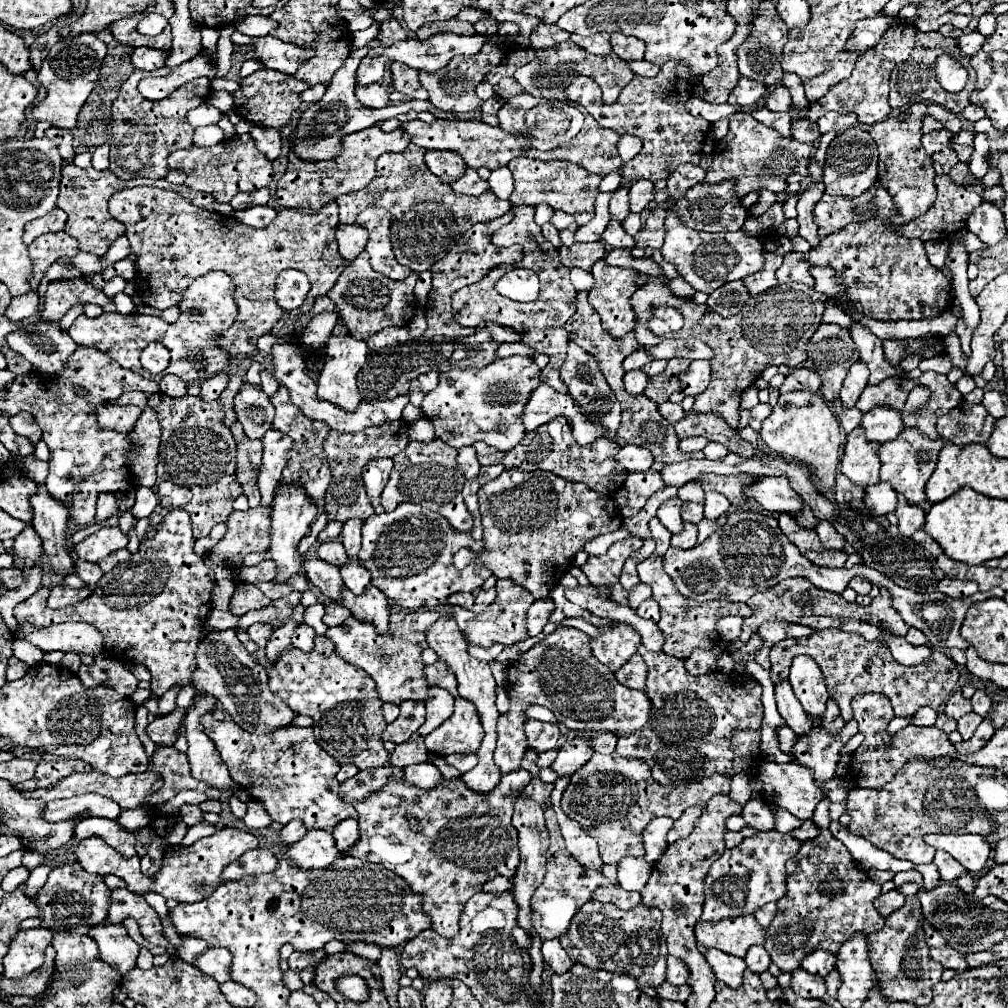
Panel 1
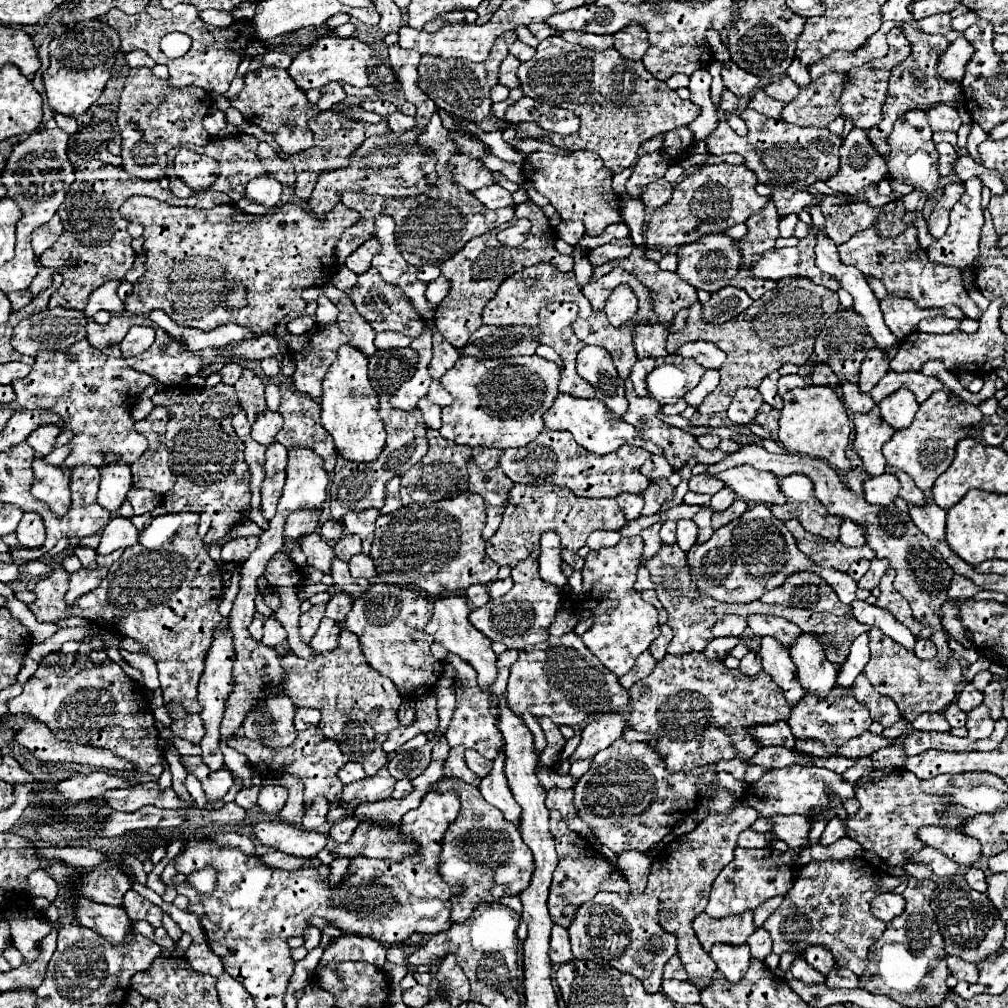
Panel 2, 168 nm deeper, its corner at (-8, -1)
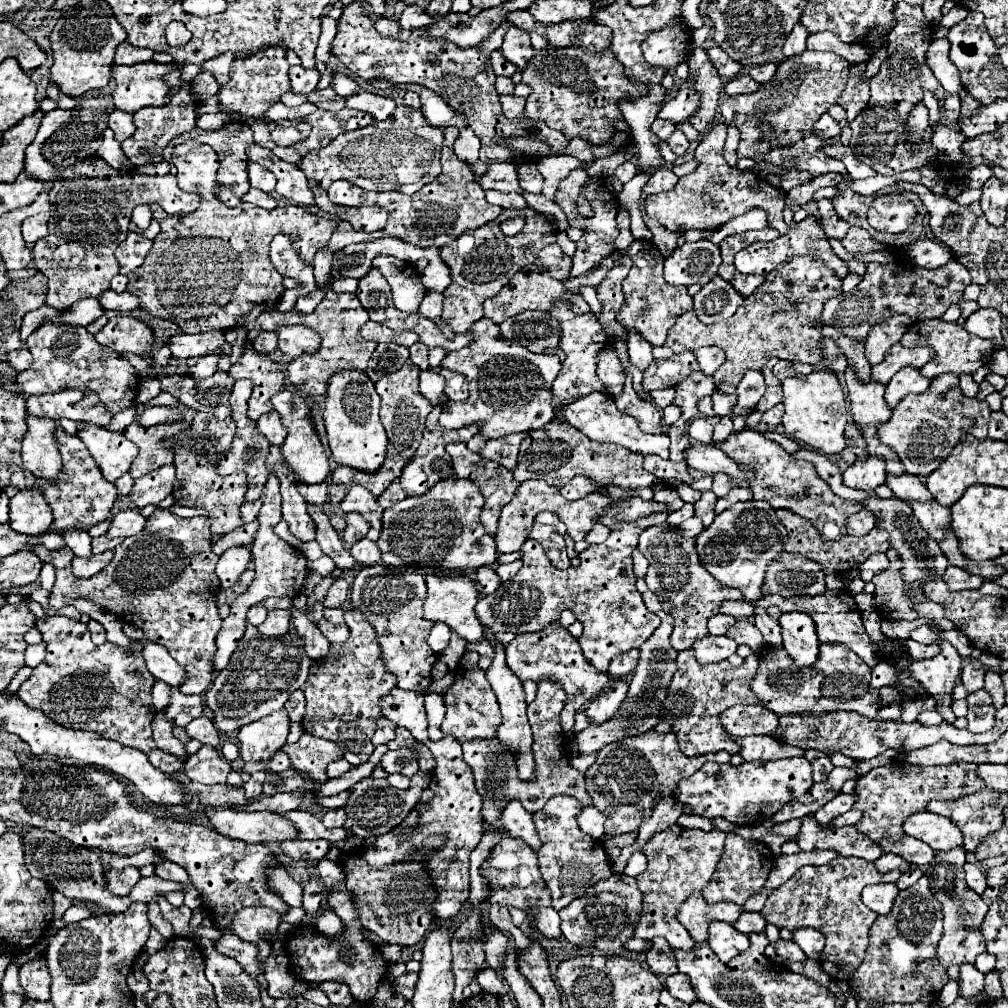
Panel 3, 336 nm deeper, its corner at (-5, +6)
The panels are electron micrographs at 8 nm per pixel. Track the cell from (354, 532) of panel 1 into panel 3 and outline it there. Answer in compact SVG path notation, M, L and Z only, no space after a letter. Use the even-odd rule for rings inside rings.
M352 487L346 493L344 501L340 503L340 509L344 513L350 513L350 511L360 513L370 523L370 531L368 531L366 537L372 539L372 541L378 541L380 529L382 529L382 511L384 509L378 505L376 497L368 489L364 489L364 487Z

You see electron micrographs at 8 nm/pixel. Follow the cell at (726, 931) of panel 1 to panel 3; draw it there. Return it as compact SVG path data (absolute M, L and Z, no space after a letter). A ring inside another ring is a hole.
M694 893L694 897L688 897L684 905L680 905L676 919L688 929L690 937L698 943L708 939L708 923L710 921L724 921L724 923L734 923L742 913L740 905L732 903L716 903L708 905L700 893Z

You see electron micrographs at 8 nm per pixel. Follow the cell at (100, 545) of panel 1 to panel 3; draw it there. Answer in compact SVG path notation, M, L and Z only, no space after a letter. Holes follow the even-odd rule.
M136 509L118 511L112 519L108 535L110 537L130 537L130 535L140 533L144 527L146 527L146 517L142 517L140 511Z

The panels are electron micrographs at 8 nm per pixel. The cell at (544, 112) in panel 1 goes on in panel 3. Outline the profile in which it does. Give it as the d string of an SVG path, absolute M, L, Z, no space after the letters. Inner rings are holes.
M508 94L500 95L500 101L502 101L502 109L504 109L504 115L506 115L506 117L509 119L524 116L525 106L527 103L526 98Z

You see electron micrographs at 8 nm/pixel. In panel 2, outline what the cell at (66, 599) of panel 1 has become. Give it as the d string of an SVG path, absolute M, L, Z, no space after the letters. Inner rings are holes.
M81 568L79 572L71 574L69 576L69 592L65 594L67 604L73 604L79 596L95 590L101 584L101 580L105 578L105 574L107 574L107 568L97 568L97 570Z

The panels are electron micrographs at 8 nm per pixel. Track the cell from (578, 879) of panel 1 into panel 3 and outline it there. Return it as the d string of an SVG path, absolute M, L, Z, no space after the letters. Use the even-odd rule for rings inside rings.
M556 795L552 797L540 811L534 813L534 823L536 823L536 829L540 833L540 839L542 839L542 847L538 849L538 865L540 865L540 873L544 877L544 883L552 895L552 909L560 911L564 909L568 903L572 903L574 899L582 897L586 893L588 887L592 887L594 883L606 879L612 875L612 865L610 865L610 857L606 855L604 851L604 845L602 841L596 841L592 837L588 837L586 833L580 831L578 823L576 823L576 817L580 813L580 801L576 801L574 797L568 797L568 795Z

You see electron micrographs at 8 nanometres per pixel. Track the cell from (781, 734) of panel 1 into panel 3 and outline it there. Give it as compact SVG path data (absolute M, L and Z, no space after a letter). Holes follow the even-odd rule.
M734 705L720 715L720 723L734 737L772 735L778 723L778 715L762 705Z

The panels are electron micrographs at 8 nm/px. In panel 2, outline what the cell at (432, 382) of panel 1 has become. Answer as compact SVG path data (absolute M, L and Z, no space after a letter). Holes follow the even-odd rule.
M439 332L433 336L433 358L429 364L429 374L433 380L441 380L441 376L459 360L459 352L451 346Z

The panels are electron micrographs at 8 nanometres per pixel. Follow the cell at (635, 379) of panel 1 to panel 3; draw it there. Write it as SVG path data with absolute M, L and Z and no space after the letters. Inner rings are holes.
M634 329L628 331L628 355L640 371L646 371L652 361L652 345L648 345L648 341L644 341Z

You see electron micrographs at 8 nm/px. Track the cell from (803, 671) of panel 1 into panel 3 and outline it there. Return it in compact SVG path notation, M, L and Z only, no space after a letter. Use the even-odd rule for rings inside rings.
M800 611L782 613L780 617L782 627L782 645L788 651L788 655L796 661L798 667L814 665L818 657L818 637L816 637L816 625L812 617Z

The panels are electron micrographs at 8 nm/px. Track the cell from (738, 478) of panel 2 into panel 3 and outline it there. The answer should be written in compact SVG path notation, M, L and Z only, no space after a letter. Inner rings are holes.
M690 441L690 447L686 449L686 463L690 469L704 471L708 475L714 473L726 473L738 483L746 483L754 477L752 471L742 471L724 451L720 451L716 445L706 445L700 441Z

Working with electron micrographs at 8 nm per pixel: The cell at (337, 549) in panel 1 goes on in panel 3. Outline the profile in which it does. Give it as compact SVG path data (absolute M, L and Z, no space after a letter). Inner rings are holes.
M346 513L344 519L346 519L346 523L348 523L348 527L342 531L344 543L352 545L352 543L360 541L362 537L366 537L370 525L368 525L368 521L366 521L364 517L360 517L358 513Z

